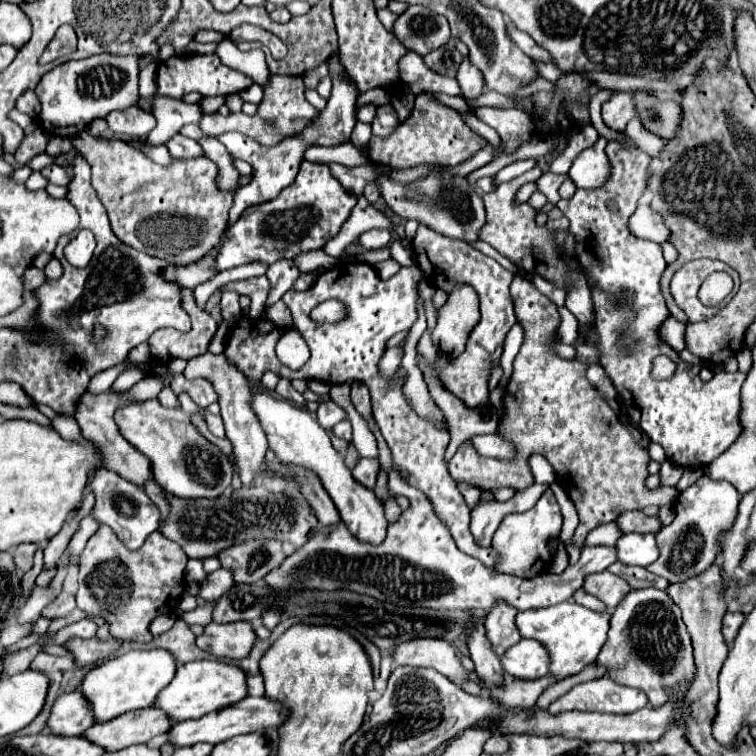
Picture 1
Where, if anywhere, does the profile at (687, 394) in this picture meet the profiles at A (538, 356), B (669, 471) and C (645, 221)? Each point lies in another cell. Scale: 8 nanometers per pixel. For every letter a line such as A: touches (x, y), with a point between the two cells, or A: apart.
A: touches (581, 362)
B: touches (675, 464)
C: touches (639, 236)

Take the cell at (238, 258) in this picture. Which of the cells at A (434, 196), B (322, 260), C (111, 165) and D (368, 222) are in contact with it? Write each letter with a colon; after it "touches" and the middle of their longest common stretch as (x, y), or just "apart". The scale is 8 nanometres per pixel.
A: touches (340, 183)
B: touches (307, 252)
C: touches (224, 234)
D: touches (342, 225)

